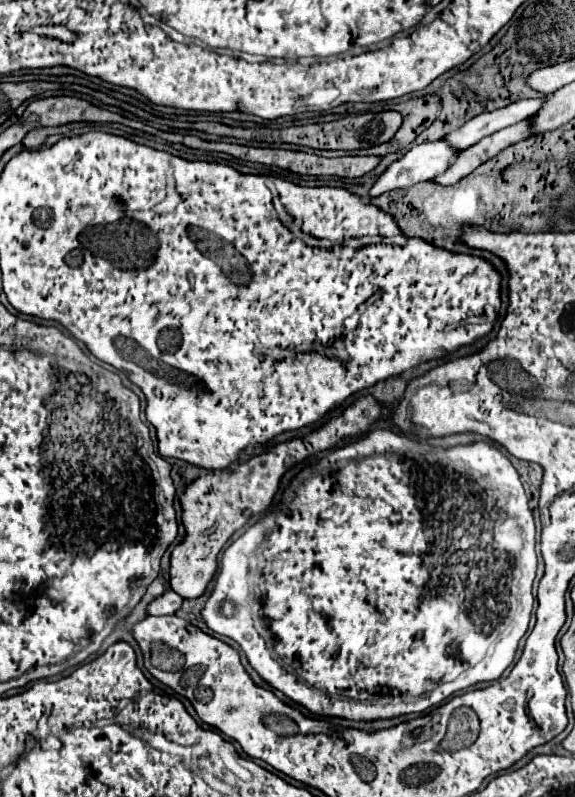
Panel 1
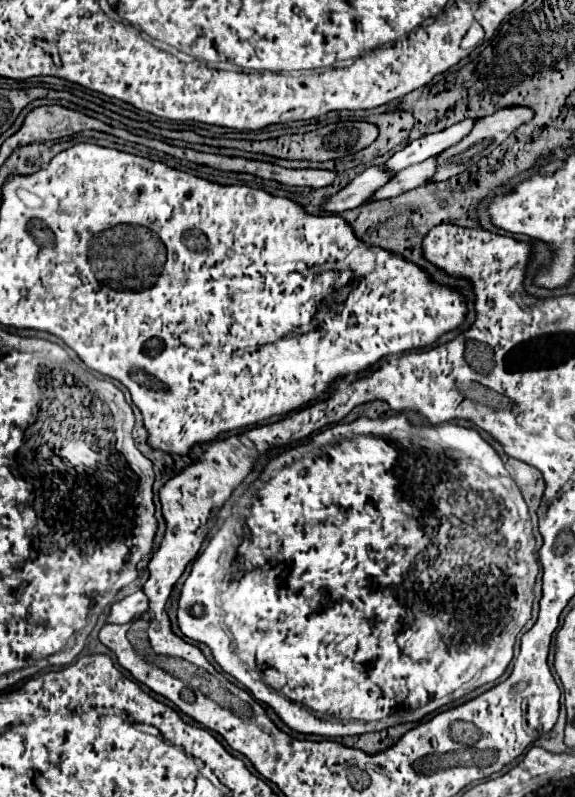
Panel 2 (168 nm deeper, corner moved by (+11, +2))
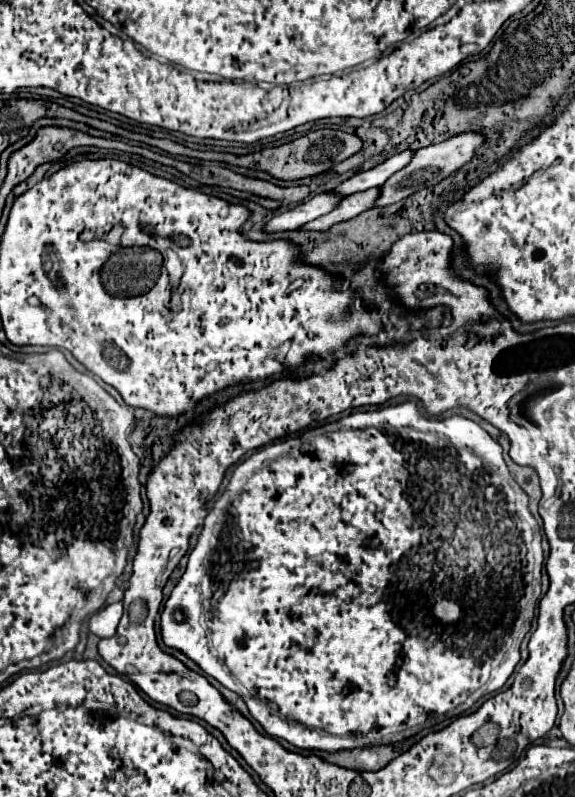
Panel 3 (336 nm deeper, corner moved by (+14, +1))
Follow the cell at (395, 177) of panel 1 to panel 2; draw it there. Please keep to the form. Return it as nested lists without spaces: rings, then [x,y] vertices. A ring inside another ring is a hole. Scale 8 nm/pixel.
[[[370,166],[362,174],[358,174],[354,180],[350,180],[342,190],[338,190],[334,196],[330,196],[322,204],[322,212],[328,214],[340,214],[344,210],[352,210],[364,200],[368,200],[380,186],[384,186],[392,176],[382,166]]]

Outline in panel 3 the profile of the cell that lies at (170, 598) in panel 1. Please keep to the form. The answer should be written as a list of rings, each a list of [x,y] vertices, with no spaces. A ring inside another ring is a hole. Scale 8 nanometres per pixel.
[[[111,603],[111,605],[105,605],[101,611],[97,611],[89,621],[91,633],[95,633],[97,637],[113,637],[121,621],[121,609],[123,609],[123,603]]]

